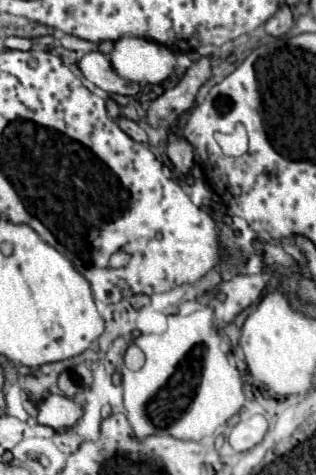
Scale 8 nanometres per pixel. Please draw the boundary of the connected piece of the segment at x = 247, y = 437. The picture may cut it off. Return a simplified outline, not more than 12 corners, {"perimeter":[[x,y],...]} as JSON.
{"perimeter":[[260,414],[240,420],[228,436],[236,452],[250,450],[268,430]]}

